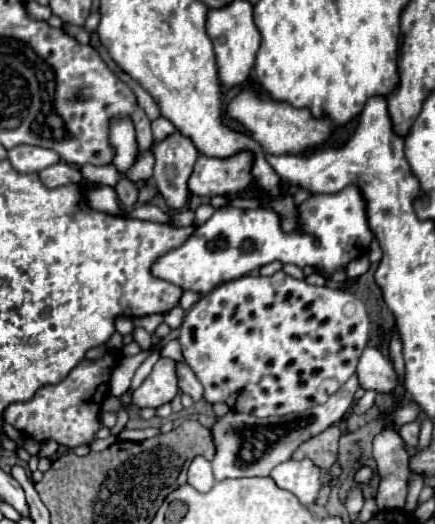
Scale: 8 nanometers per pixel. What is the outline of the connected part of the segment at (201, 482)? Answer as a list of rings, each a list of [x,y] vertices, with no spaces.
[[[197,455],[191,461],[191,465],[189,465],[189,483],[197,491],[201,491],[201,493],[209,491],[215,485],[215,477],[213,477],[213,471],[211,471],[211,463],[205,457]]]

